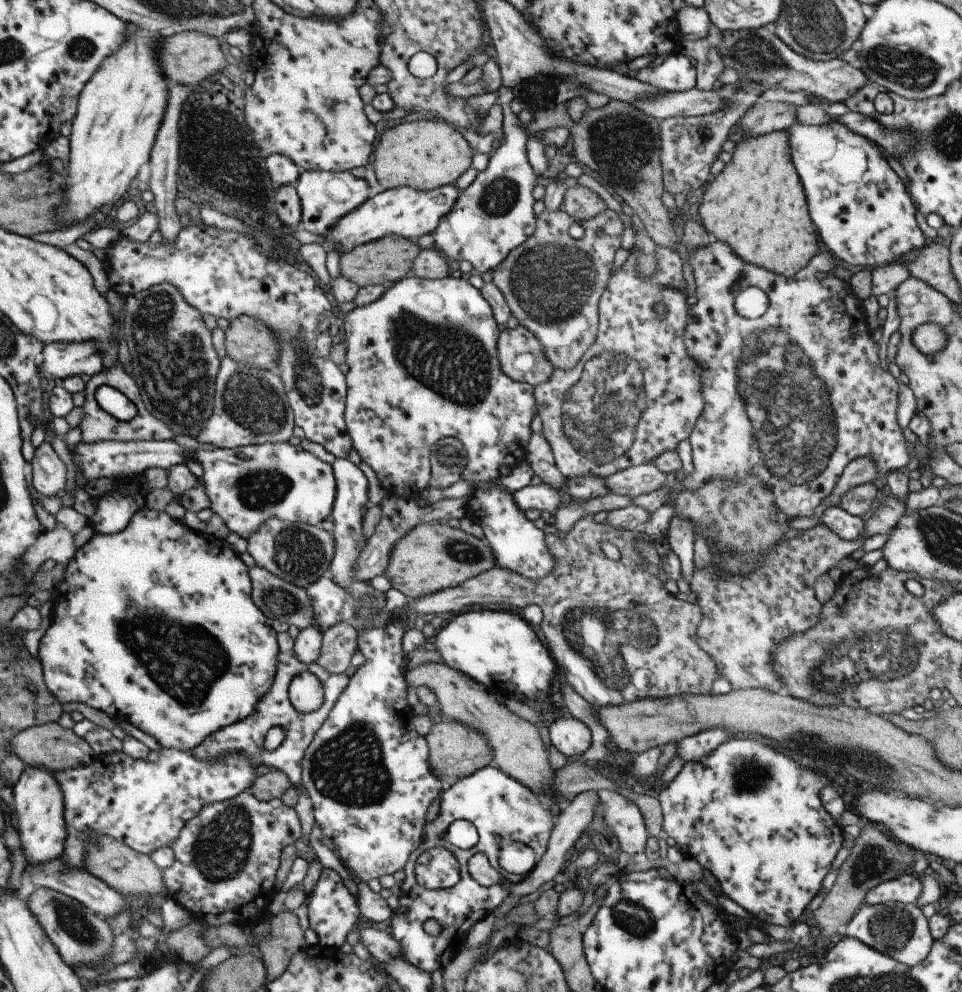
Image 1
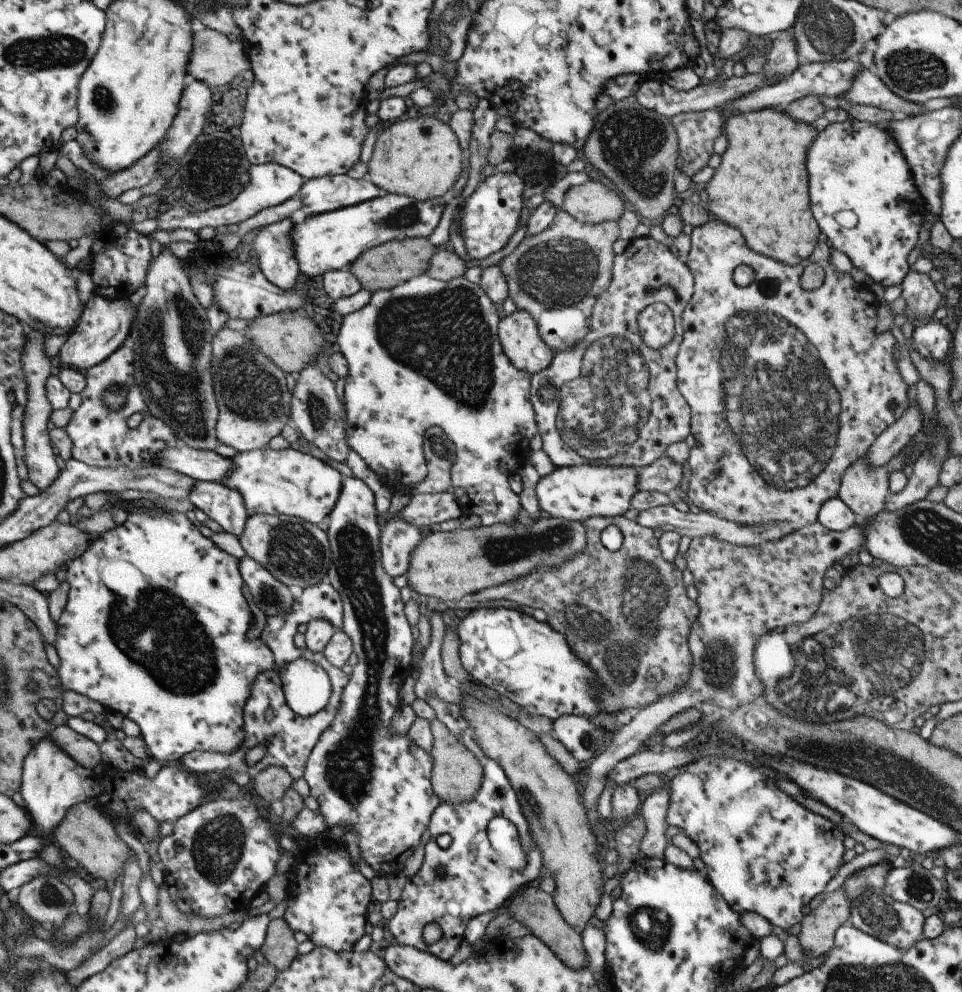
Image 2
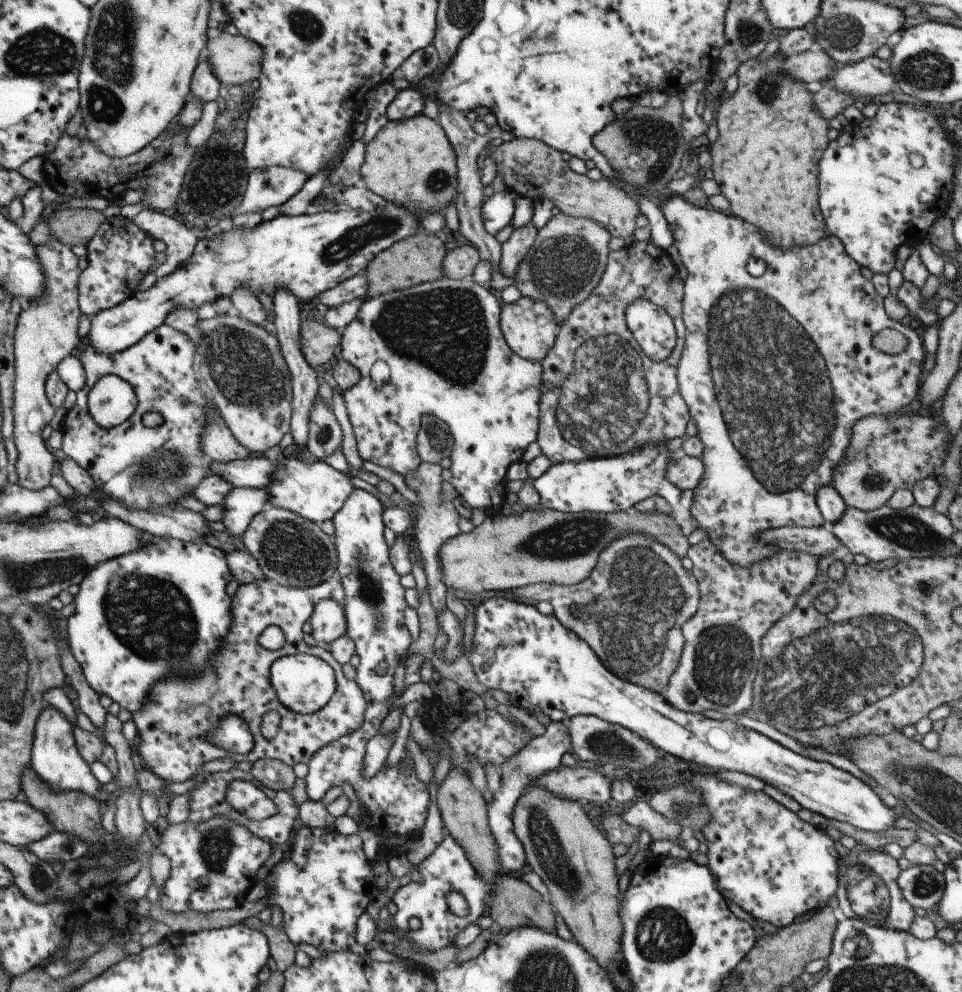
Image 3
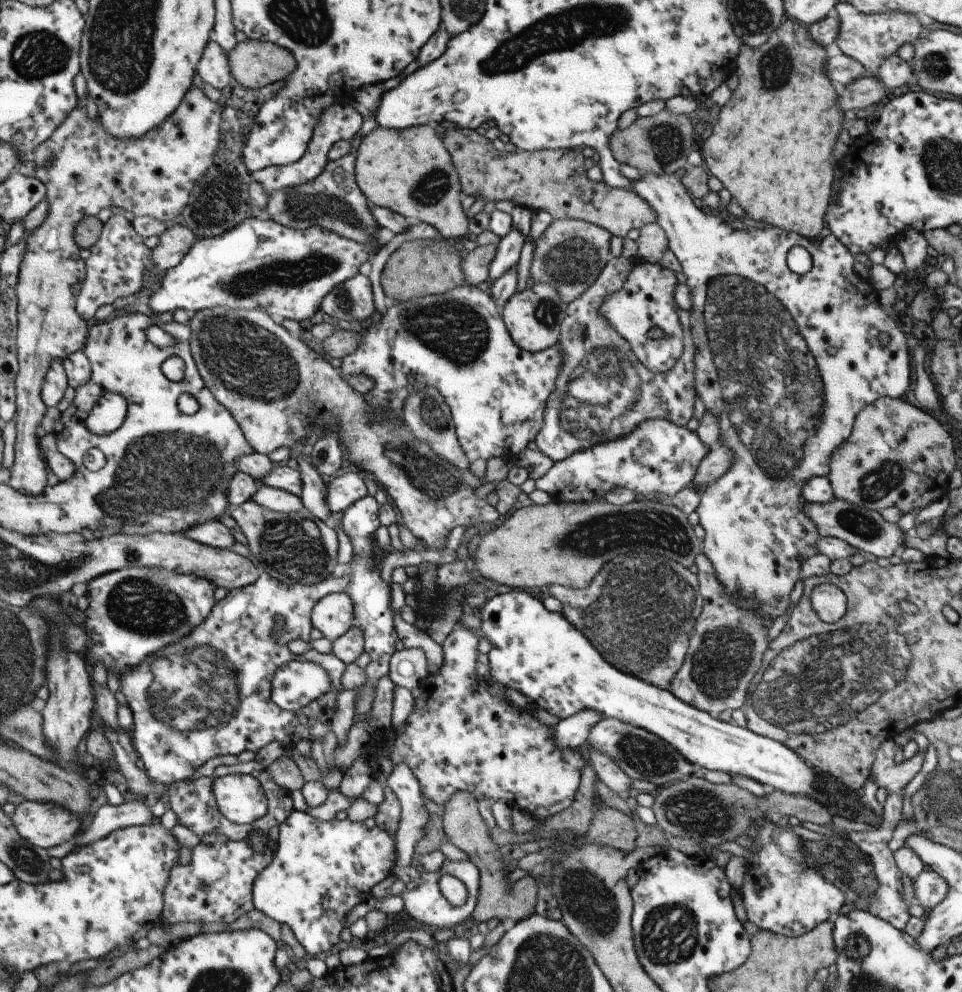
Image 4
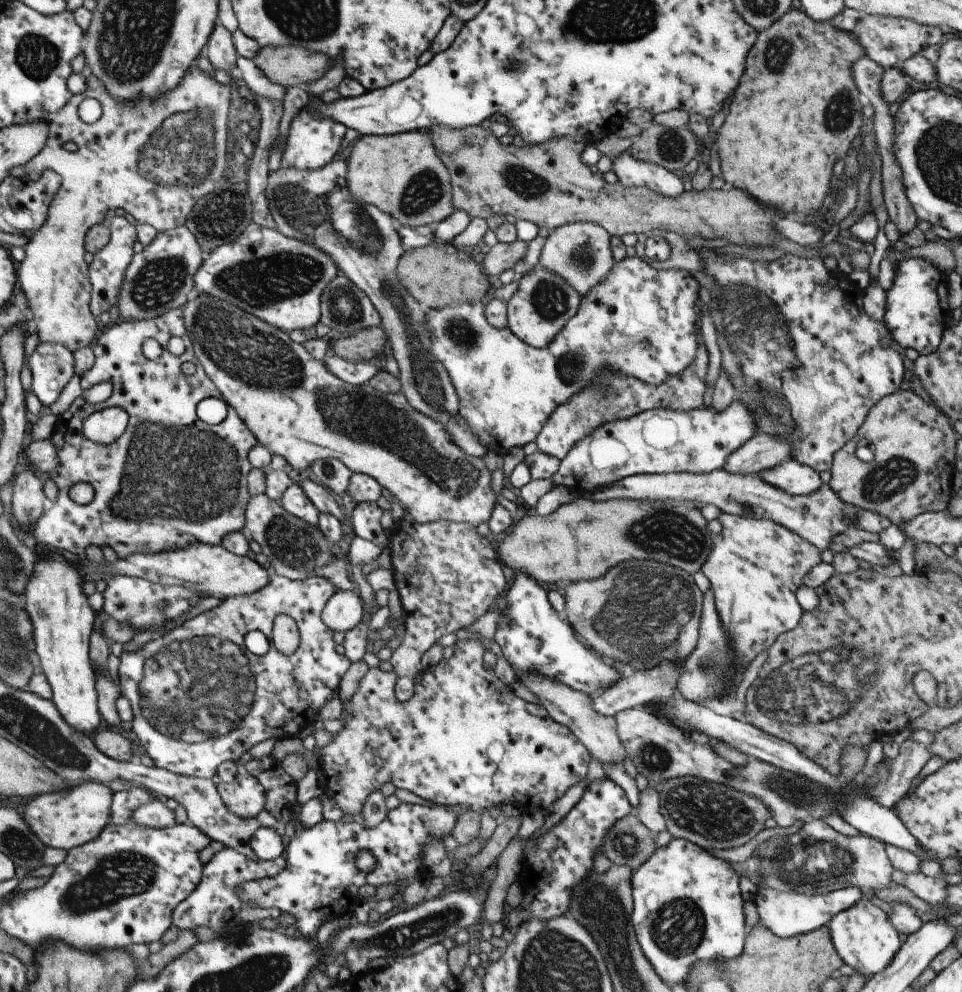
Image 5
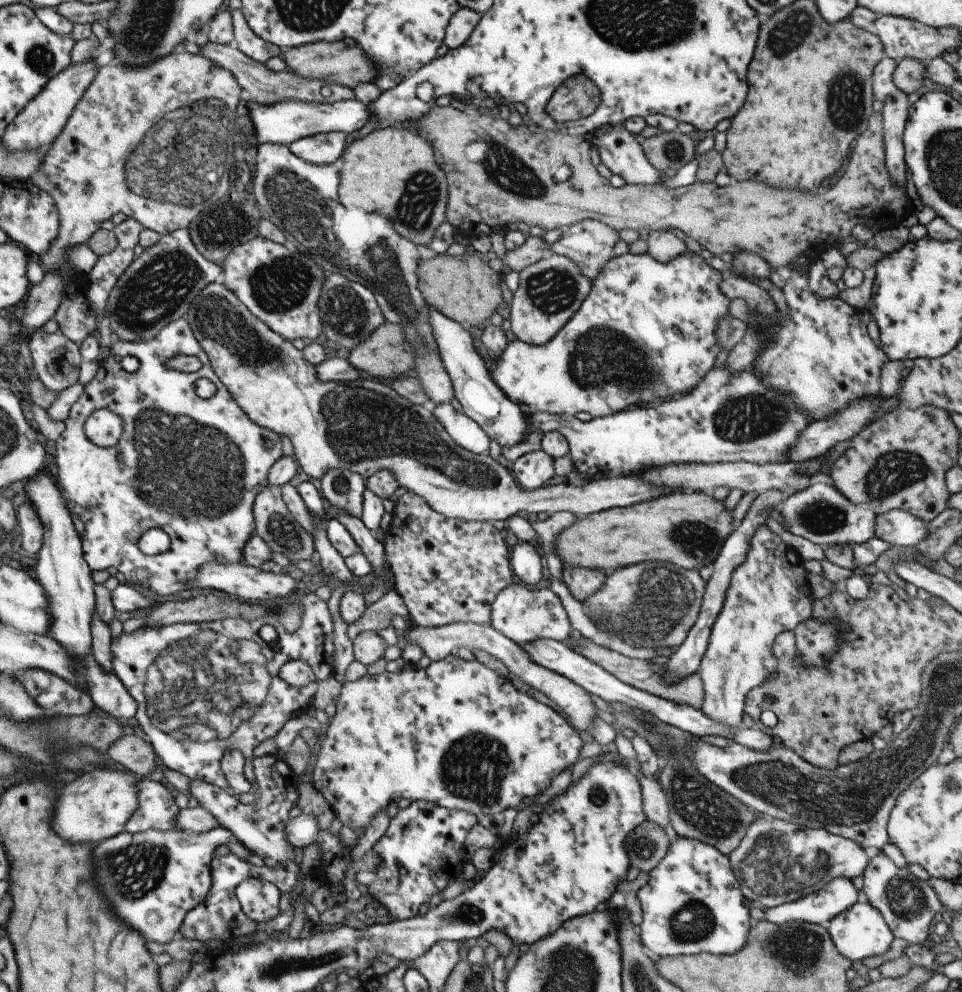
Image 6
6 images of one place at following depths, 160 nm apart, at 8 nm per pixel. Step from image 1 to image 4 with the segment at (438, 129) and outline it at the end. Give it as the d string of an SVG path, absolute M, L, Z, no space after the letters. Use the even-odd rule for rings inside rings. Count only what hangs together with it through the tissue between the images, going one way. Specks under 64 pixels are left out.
M432 124L409 127L403 130L381 127L370 130L358 140L353 148L355 184L371 205L390 210L406 220L427 223L438 232L440 238L462 239L469 237L469 233L468 218L461 209L461 199L459 200L460 184L450 156L437 134L438 129Z

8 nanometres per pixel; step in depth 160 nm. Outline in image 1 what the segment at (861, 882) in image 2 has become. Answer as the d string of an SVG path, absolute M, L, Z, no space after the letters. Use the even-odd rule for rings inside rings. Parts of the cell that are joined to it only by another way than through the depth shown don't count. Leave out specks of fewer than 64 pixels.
M862 902L841 932L844 936L856 938L908 967L923 960L934 941L928 931L928 920L921 913L920 907L909 903L870 905Z

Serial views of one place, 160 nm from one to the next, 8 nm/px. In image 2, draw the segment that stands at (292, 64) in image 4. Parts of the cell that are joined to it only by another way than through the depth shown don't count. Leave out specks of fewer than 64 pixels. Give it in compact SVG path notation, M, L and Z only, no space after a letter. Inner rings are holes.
M195 27L192 32L192 51L187 64L187 72L193 78L204 82L209 88L225 86L229 84L235 76L251 68L247 59L242 40L229 41L224 34L210 28Z

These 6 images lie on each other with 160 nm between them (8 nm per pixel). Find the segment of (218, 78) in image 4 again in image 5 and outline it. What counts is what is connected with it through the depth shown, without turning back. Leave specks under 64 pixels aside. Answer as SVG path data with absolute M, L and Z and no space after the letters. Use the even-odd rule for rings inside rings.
M221 23L215 24L205 43L207 58L216 71L217 68L235 74L235 59L237 57L230 33Z

